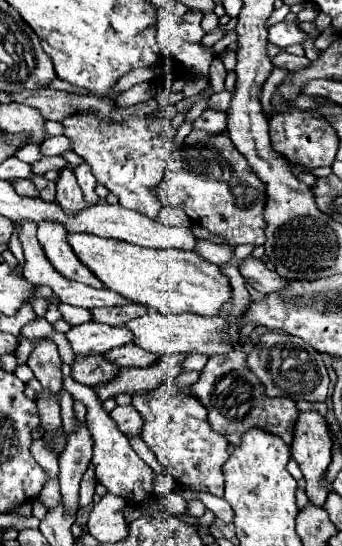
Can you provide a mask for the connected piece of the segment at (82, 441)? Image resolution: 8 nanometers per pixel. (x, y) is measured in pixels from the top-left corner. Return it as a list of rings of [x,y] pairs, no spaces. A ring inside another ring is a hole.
[[[78,423],[74,435],[68,435],[68,443],[64,453],[60,455],[60,491],[66,511],[78,511],[78,489],[80,479],[86,473],[92,457],[92,433],[88,427]]]

